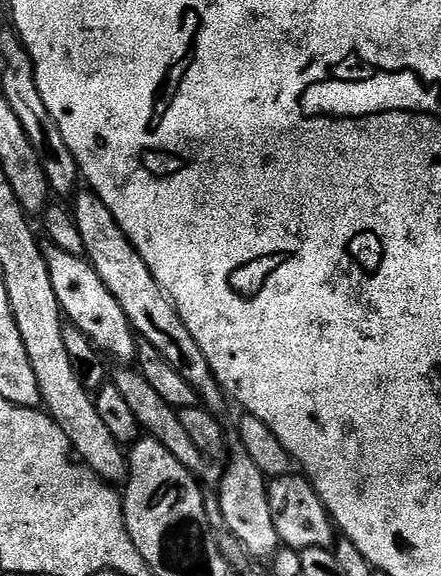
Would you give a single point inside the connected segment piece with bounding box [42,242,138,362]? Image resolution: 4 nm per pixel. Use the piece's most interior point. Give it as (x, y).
(85, 304)

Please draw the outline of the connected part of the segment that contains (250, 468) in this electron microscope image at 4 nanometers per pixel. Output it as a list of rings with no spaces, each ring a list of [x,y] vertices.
[[[236,446],[233,452],[231,449],[229,462],[230,466],[218,485],[226,529],[247,546],[253,559],[271,559],[279,551],[281,543],[274,528],[273,515],[270,514],[268,478],[262,474],[242,446]]]

